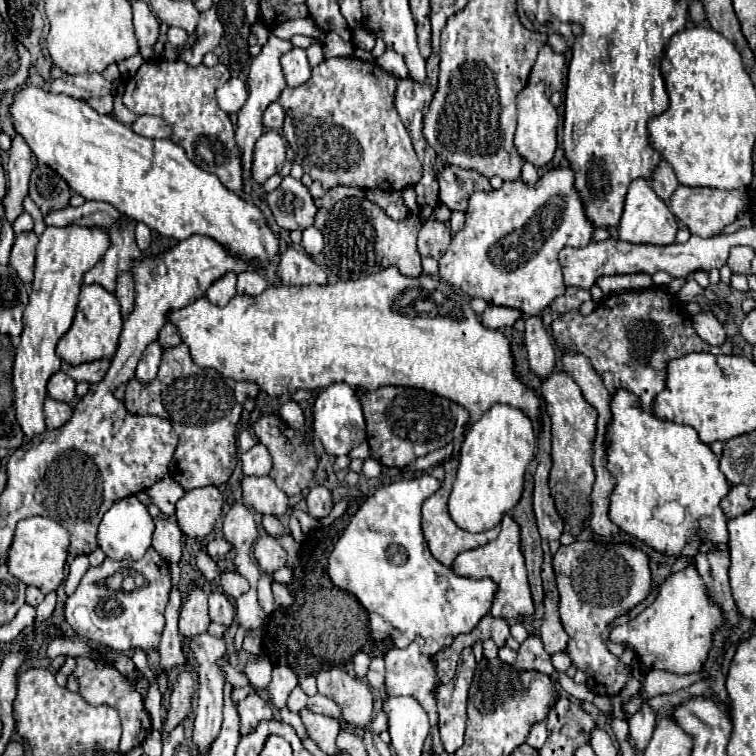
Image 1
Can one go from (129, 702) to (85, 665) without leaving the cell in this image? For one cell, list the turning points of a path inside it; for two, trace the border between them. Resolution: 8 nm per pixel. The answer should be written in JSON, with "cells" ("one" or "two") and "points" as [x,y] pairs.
{"cells":"one","points":[[109,675]]}

